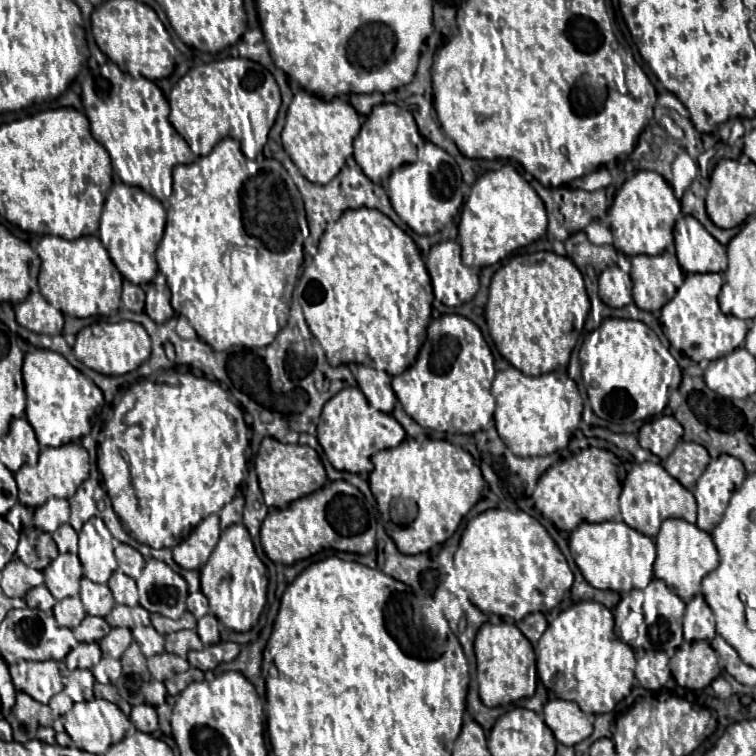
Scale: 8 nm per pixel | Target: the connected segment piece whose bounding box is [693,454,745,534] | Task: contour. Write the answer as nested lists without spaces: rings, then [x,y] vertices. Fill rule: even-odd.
[[[719,456],[713,460],[699,482],[693,488],[693,496],[697,500],[697,526],[711,534],[711,530],[719,524],[731,494],[745,480],[745,468],[741,460],[733,456]]]

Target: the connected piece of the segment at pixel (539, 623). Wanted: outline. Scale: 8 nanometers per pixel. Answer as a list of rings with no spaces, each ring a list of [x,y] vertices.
[[[539,612],[539,614],[529,614],[527,618],[523,618],[521,622],[517,622],[517,628],[525,634],[525,638],[531,644],[537,644],[537,640],[541,638],[541,634],[547,628],[547,618]]]

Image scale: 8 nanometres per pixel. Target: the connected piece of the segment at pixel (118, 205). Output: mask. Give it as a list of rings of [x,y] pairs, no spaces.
[[[115,184],[109,190],[109,196],[105,200],[103,214],[101,214],[99,240],[105,246],[115,268],[131,284],[147,284],[155,278],[157,274],[155,248],[159,244],[159,238],[163,238],[165,222],[167,222],[165,208],[161,206],[157,198],[153,198],[145,190],[139,190],[127,184]]]

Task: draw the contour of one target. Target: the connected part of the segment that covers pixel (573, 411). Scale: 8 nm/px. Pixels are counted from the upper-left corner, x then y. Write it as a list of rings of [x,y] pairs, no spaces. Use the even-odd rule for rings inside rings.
[[[509,366],[503,372],[497,372],[495,380],[493,380],[493,396],[497,400],[497,410],[493,412],[493,418],[487,422],[485,428],[487,430],[494,427],[503,444],[517,456],[529,458],[529,456],[549,456],[561,448],[565,448],[573,436],[573,432],[577,430],[579,422],[581,422],[581,410],[583,410],[583,400],[581,394],[575,386],[575,382],[565,374],[565,372],[549,372],[543,376],[525,376],[523,372],[515,370],[513,366]]]

